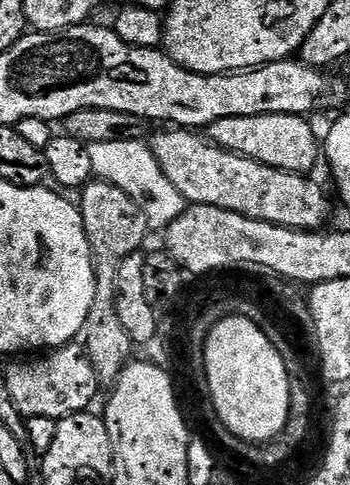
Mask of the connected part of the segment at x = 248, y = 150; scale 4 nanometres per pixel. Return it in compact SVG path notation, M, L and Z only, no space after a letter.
M298 113L249 115L233 119L217 119L217 123L207 126L205 133L213 144L231 153L239 153L257 163L277 167L286 173L307 175L312 172L310 169L321 161L320 138L318 136L315 138L315 129L307 121L310 120Z

